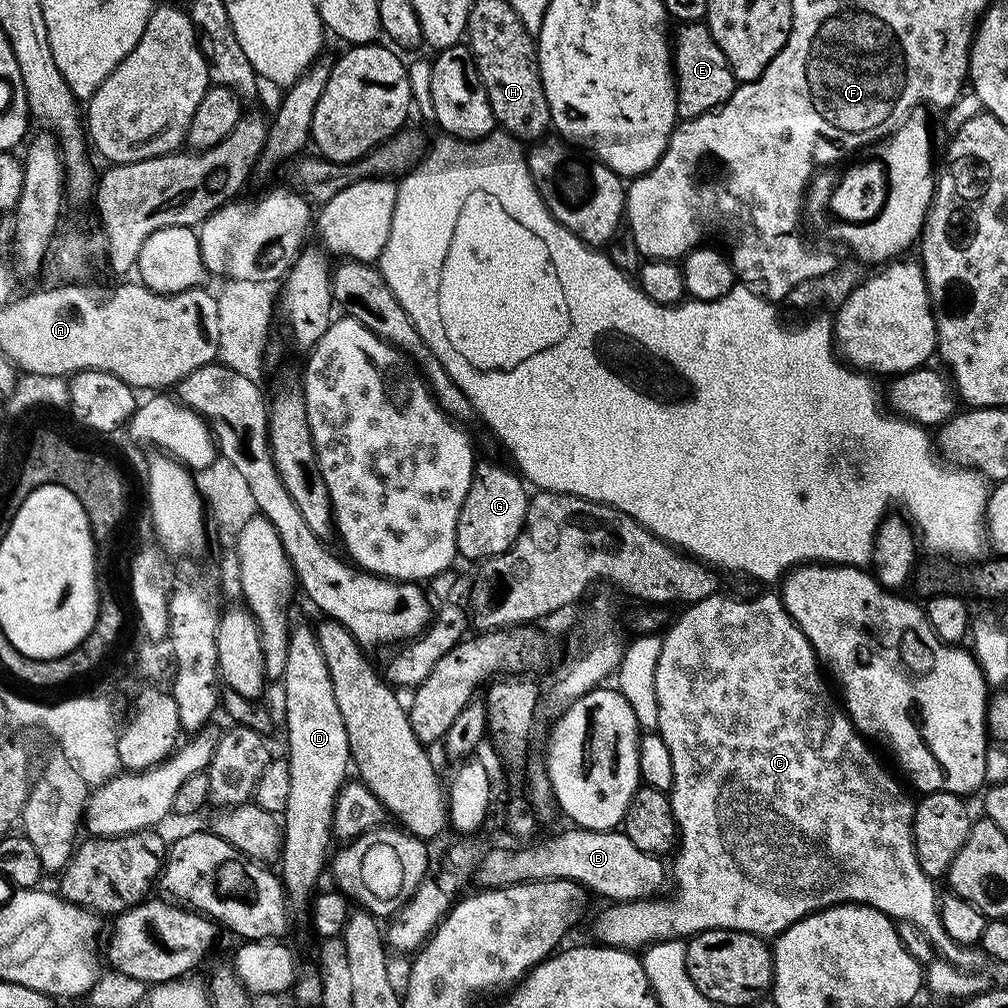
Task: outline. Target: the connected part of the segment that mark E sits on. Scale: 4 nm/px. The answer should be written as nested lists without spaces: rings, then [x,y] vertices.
[[[688,22],[677,36],[674,36],[674,79],[676,81],[676,115],[681,121],[693,120],[707,112],[714,112],[721,104],[727,104],[738,87],[738,82],[726,62],[726,54],[714,42],[714,34],[707,23]]]

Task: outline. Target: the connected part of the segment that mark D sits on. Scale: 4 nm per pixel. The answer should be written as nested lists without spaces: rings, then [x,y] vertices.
[[[304,624],[297,628],[295,625],[289,631],[289,653],[286,655],[283,684],[284,724],[288,727],[286,759],[290,794],[282,813],[284,843],[278,860],[278,872],[284,882],[284,891],[289,897],[293,901],[307,901],[317,891],[316,883],[320,880],[320,871],[323,868],[325,871],[326,861],[330,856],[328,842],[334,838],[332,814],[336,809],[338,794],[349,779],[352,756],[346,723],[334,698],[330,670],[327,669],[326,659],[319,649],[315,631]]]

